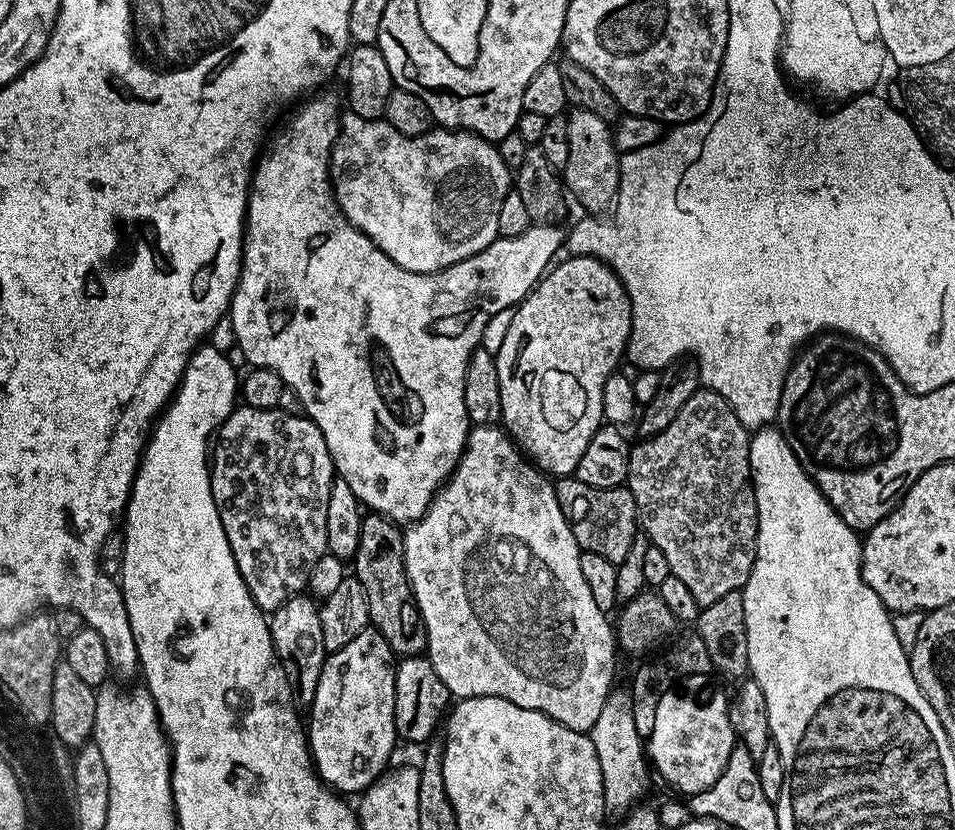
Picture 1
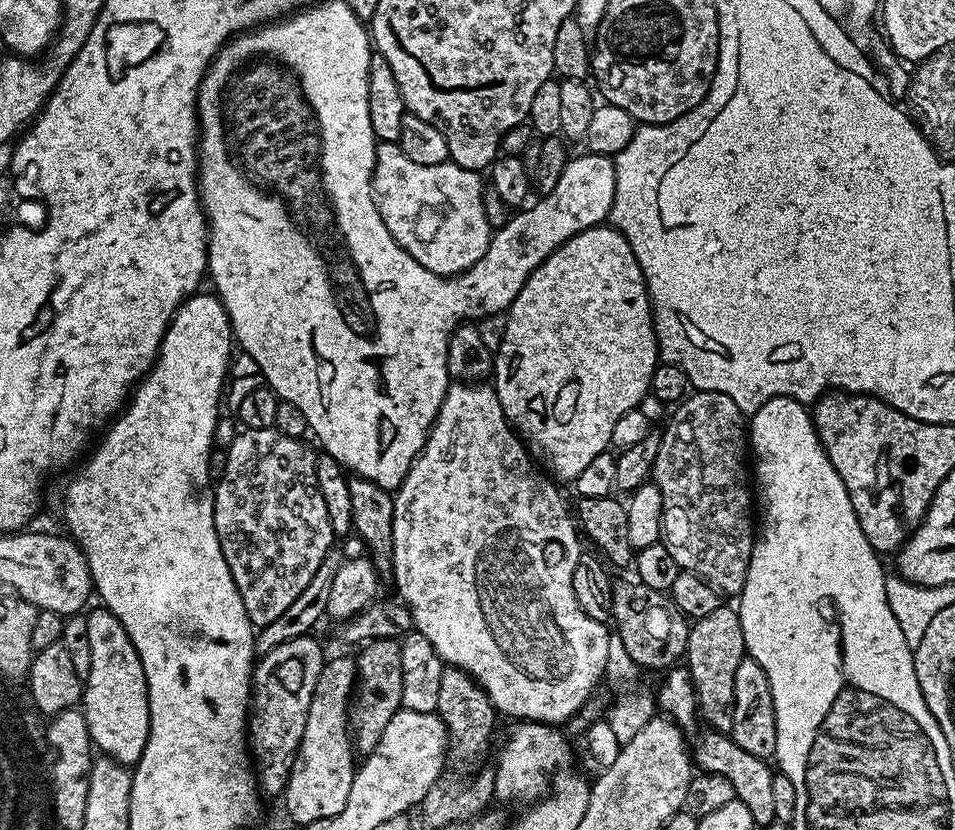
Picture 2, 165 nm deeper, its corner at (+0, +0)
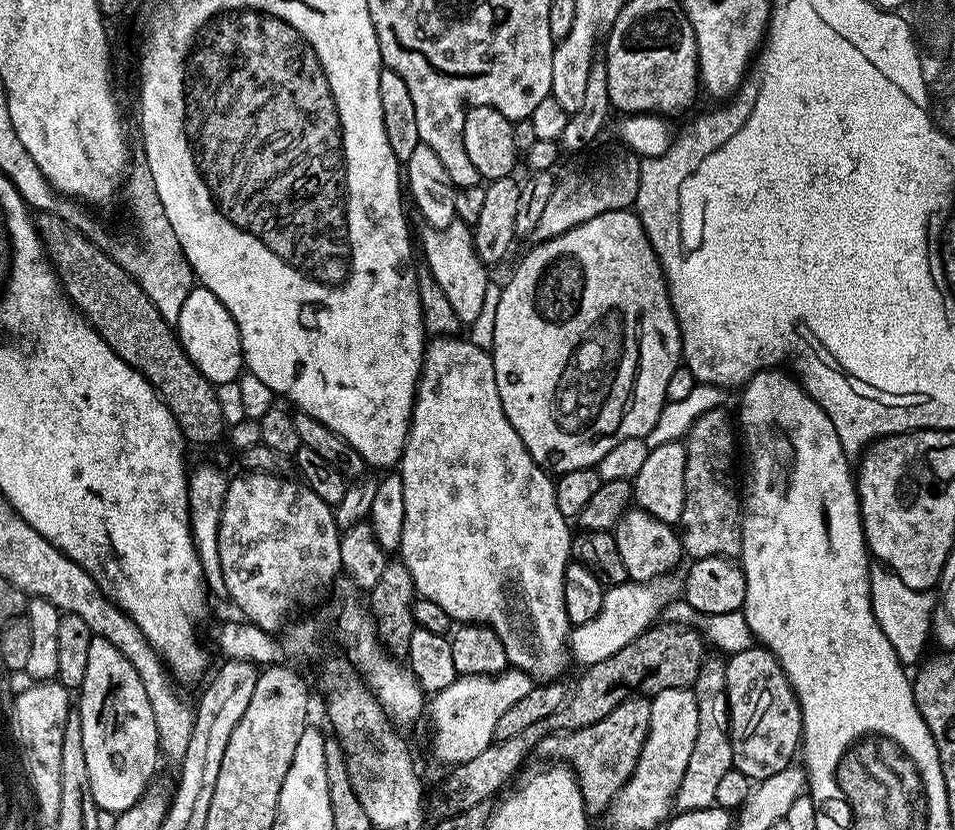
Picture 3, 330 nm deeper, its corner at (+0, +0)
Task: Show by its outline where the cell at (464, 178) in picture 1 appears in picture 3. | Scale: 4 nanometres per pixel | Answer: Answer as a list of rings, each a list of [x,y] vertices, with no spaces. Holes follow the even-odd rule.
[[[455,222],[445,229],[425,227],[424,237],[419,237],[418,244],[424,247],[423,263],[438,278],[438,286],[446,294],[450,306],[454,306],[454,314],[458,314],[461,325],[469,326],[481,313],[482,301],[490,275],[489,269],[478,258],[472,241],[472,229],[469,225]]]

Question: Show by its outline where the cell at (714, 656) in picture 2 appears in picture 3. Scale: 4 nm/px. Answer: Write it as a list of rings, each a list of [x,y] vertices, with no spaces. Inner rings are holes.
[[[709,655],[705,659],[694,685],[698,702],[698,734],[694,738],[694,750],[690,754],[686,774],[682,774],[682,782],[676,791],[674,804],[681,812],[713,807],[716,803],[714,794],[718,791],[723,776],[733,768],[732,740],[728,737],[725,661],[719,655],[716,656]]]

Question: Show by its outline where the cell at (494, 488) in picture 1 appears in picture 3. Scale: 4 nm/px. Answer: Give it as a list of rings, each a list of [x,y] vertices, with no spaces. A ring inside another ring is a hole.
[[[446,336],[436,338],[425,347],[424,365],[420,371],[420,382],[416,386],[416,404],[412,408],[412,423],[408,425],[408,441],[404,447],[404,455],[400,458],[400,500],[404,503],[404,521],[400,524],[399,559],[404,561],[406,570],[410,570],[410,578],[414,578],[416,595],[422,599],[436,602],[449,615],[452,622],[461,624],[485,624],[498,638],[502,638],[502,647],[506,650],[509,665],[517,672],[524,672],[536,682],[552,682],[567,664],[570,664],[570,625],[564,602],[564,579],[566,566],[572,555],[573,529],[568,529],[569,517],[558,510],[558,502],[554,502],[556,489],[553,477],[545,469],[534,462],[528,453],[528,447],[518,438],[510,418],[506,418],[506,410],[502,406],[502,398],[498,398],[496,385],[496,368],[492,364],[489,353],[472,345],[468,338]]]

